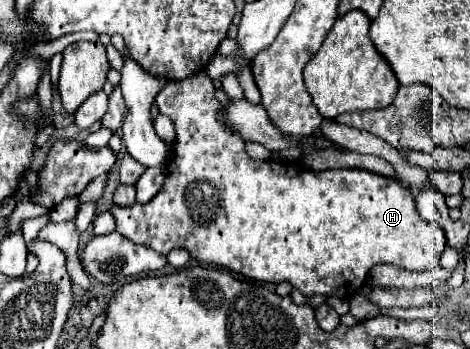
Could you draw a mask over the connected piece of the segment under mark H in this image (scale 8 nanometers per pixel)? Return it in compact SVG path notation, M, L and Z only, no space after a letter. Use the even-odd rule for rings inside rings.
M204 71L180 81L168 81L158 93L156 105L162 115L168 115L174 121L176 145L168 165L166 183L148 205L112 205L110 209L116 219L116 231L130 241L148 245L160 255L184 247L198 261L226 267L256 281L290 281L306 297L352 297L364 285L366 273L380 263L390 263L406 271L426 271L440 265L446 245L444 229L420 217L412 193L394 177L364 169L310 171L270 159L250 159L244 151L240 133L232 133L232 129L220 123L224 109L216 99L212 79Z

